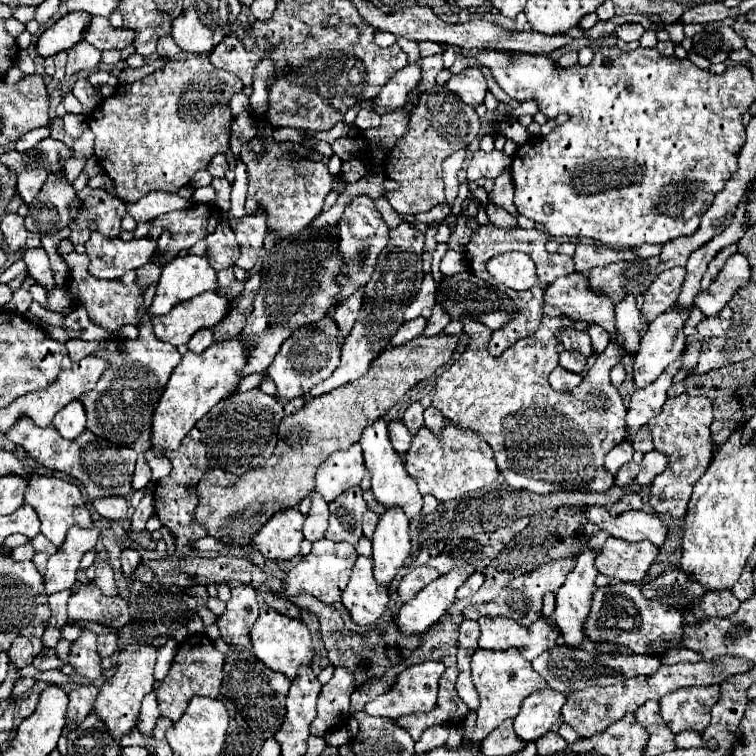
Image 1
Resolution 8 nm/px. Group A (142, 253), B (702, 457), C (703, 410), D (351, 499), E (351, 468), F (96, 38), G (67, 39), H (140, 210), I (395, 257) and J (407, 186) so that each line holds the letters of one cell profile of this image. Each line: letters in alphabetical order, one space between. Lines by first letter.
A
B C
D
E
F
G
H
I
J

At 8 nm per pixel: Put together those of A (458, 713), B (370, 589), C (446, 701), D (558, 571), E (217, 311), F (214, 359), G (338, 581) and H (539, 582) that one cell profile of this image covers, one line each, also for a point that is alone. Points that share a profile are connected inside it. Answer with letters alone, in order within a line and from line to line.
A C
B
D H
E
F
G

